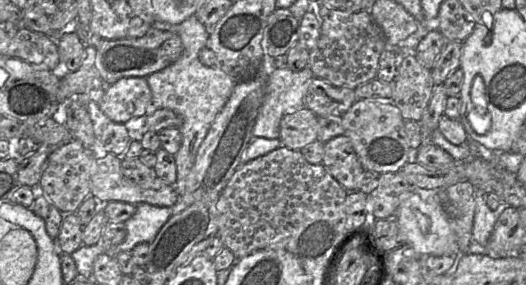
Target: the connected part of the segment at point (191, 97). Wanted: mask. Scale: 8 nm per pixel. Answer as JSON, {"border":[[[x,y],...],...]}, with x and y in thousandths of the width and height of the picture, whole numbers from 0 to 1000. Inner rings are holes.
{"border":[[[371,56],[335,88],[297,74],[291,98],[333,112],[348,154],[348,186],[337,214],[278,270],[289,326],[287,382],[317,379],[346,414],[346,439],[340,449],[346,470],[346,502],[340,530],[331,544],[337,639],[329,649],[338,684],[344,688],[352,677],[352,625],[371,572],[376,523],[413,404],[439,337],[451,288],[418,242],[390,232],[380,218],[378,182],[394,154],[399,102]]]}

